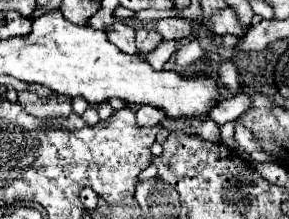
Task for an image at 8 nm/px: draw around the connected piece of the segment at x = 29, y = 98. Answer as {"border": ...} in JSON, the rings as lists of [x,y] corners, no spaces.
{"border":[[[20,91],[18,101],[30,115],[36,115],[42,119],[64,117],[72,111],[72,99],[70,97],[58,97],[58,95],[40,97],[34,91]]]}

